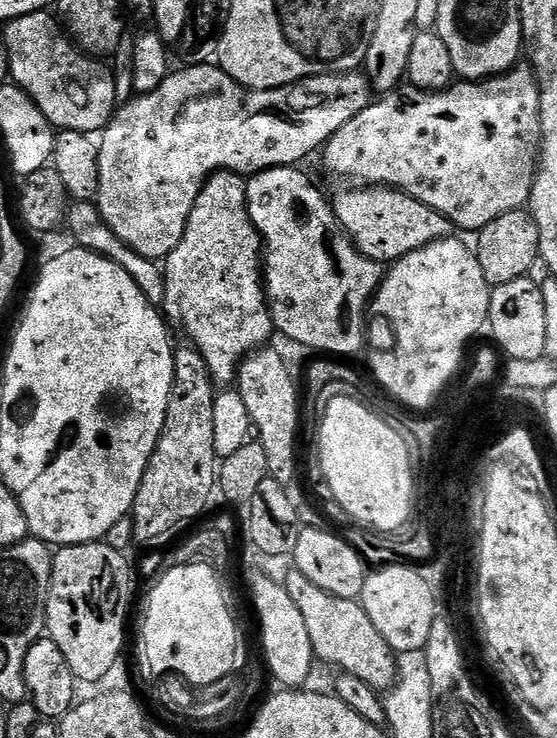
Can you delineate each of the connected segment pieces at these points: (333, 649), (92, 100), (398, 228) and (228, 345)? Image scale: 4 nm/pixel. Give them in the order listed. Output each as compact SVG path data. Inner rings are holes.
M289 570L282 576L282 583L286 594L290 594L290 602L294 602L302 613L302 622L306 622L306 630L310 634L312 655L317 661L325 660L328 666L349 672L377 690L391 688L396 681L396 656L386 638L374 630L374 622L370 622L359 600L326 594L326 590L318 590L318 586L314 586L306 574L295 570Z
M47 11L35 12L9 20L3 25L4 40L2 46L8 52L8 70L11 83L27 92L38 110L47 118L52 127L65 132L99 133L108 127L117 107L116 83L111 71L103 68L99 59L80 50L62 31L55 15Z
M352 186L349 189L349 192L331 197L332 212L351 236L356 249L381 266L391 265L406 254L453 235L453 224L430 206L418 202L418 198L383 186Z
M213 172L208 183L201 188L194 210L190 210L182 242L174 246L162 264L163 315L169 325L177 324L188 335L187 343L200 352L208 375L220 386L231 385L237 379L237 369L245 357L263 349L274 335L262 283L262 241L248 213L245 187L245 177L235 172Z

